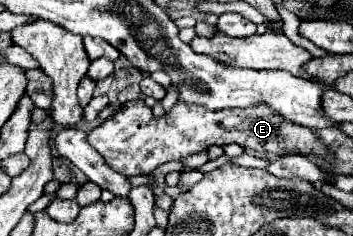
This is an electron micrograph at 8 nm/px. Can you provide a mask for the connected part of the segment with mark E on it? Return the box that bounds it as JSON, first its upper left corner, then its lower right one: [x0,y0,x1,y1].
[88,100,328,176]

